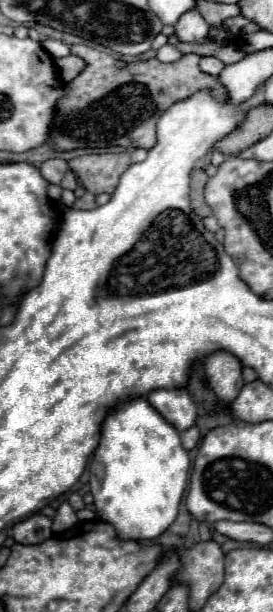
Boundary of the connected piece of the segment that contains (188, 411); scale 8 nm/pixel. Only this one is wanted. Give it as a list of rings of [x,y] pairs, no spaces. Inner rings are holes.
[[[156,389],[148,393],[146,399],[178,431],[186,431],[196,423],[198,407],[190,397],[188,389]]]

